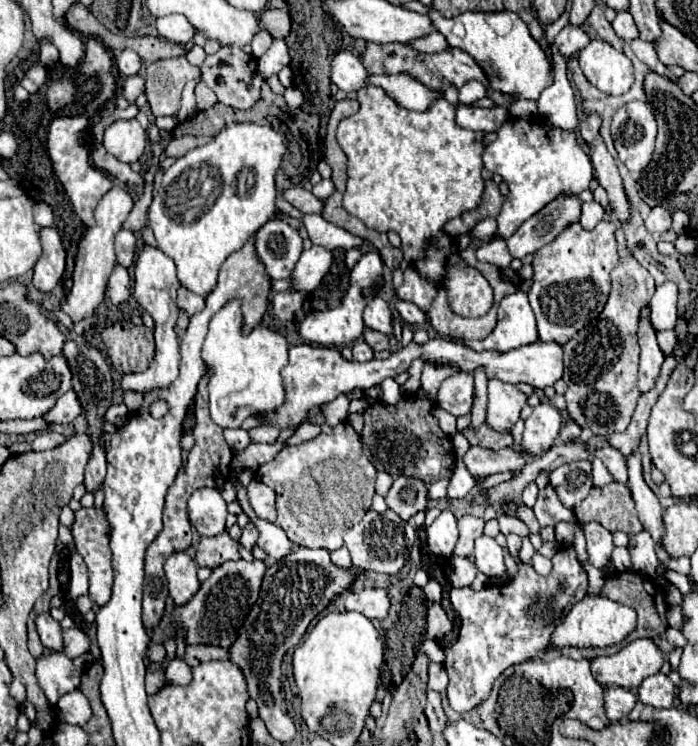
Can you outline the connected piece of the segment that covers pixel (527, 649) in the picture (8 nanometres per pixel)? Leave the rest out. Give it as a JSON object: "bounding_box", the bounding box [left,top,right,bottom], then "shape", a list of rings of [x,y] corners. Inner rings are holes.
{"bounding_box":[445,547,587,713],"shape":[[[561,547],[555,557],[553,557],[553,569],[549,575],[539,575],[535,573],[533,567],[529,565],[519,565],[519,571],[515,579],[509,585],[491,585],[481,591],[473,591],[469,587],[463,589],[453,589],[451,591],[451,603],[453,609],[461,617],[461,631],[459,639],[453,647],[445,649],[445,671],[449,675],[449,703],[457,713],[471,711],[479,703],[483,703],[489,697],[489,691],[507,667],[521,663],[525,659],[543,655],[549,645],[549,635],[555,627],[555,611],[565,611],[573,603],[579,603],[587,595],[587,573],[581,567],[573,547]]]}

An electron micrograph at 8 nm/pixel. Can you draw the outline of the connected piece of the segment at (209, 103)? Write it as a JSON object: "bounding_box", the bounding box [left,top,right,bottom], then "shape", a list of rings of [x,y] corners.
{"bounding_box":[195,81,217,111],"shape":[[[203,81],[197,83],[195,97],[197,97],[197,107],[199,107],[199,111],[207,111],[207,109],[211,109],[211,107],[217,103],[217,95],[215,95]]]}

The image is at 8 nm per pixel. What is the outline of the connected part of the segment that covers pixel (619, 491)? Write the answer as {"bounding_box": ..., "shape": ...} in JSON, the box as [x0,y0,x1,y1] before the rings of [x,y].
{"bounding_box":[573,481,643,535],"shape":[[[617,481],[605,487],[595,487],[589,497],[573,509],[573,513],[579,523],[597,521],[611,533],[623,531],[627,535],[635,535],[643,531],[627,485]]]}

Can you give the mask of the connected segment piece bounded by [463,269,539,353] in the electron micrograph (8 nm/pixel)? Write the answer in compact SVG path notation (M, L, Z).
M503 269L501 271L501 281L505 283L511 283L515 287L515 293L511 295L505 295L499 303L499 311L497 311L497 325L495 329L491 331L491 337L485 337L481 341L465 340L463 343L469 345L473 351L497 351L497 353L507 353L507 351L513 351L521 345L529 345L529 343L535 343L539 337L537 337L537 327L535 327L535 315L531 311L531 305L529 305L529 299L527 299L527 293L521 289L521 279L519 275L513 271L513 269Z

